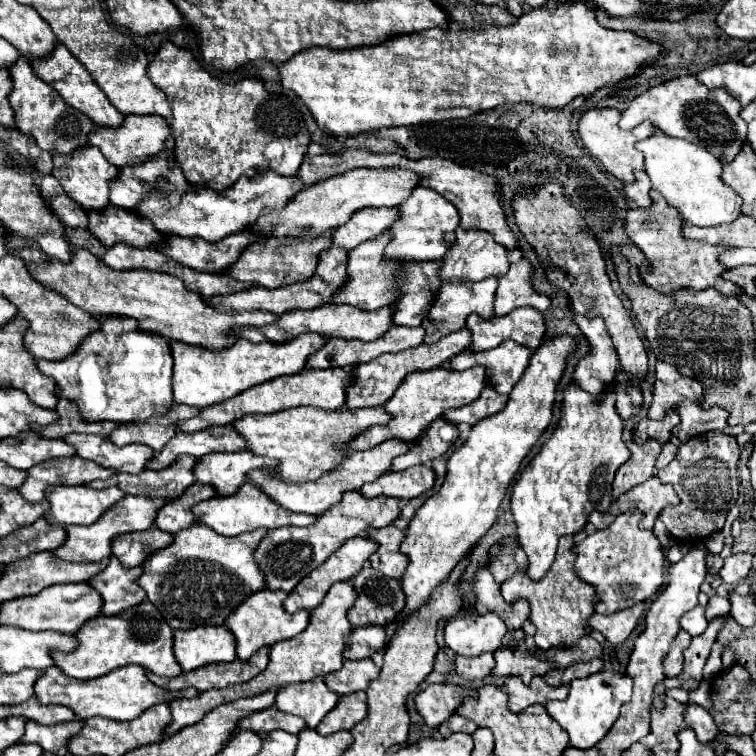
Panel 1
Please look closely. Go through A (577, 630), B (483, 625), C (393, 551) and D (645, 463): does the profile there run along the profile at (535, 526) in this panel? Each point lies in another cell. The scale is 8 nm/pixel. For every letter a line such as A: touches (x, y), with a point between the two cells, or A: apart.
A: touches (553, 560)
B: apart
C: apart
D: touches (619, 468)

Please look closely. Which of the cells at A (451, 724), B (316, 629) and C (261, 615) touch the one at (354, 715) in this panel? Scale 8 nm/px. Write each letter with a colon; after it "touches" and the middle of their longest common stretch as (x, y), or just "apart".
A: apart
B: apart
C: apart

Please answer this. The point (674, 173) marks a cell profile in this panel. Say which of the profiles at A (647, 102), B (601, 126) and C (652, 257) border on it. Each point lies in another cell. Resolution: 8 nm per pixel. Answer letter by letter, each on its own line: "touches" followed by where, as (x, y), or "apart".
A: touches (689, 141)
B: touches (641, 153)
C: touches (667, 203)

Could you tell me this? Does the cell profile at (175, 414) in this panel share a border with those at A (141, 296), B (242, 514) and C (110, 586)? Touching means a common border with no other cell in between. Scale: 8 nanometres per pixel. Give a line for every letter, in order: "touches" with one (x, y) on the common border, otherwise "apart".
A: apart
B: apart
C: apart

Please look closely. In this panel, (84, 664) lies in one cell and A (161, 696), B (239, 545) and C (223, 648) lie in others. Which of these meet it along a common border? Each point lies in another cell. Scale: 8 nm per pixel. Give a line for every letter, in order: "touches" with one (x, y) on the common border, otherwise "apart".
A: touches (100, 675)
B: touches (160, 613)
C: touches (173, 653)

